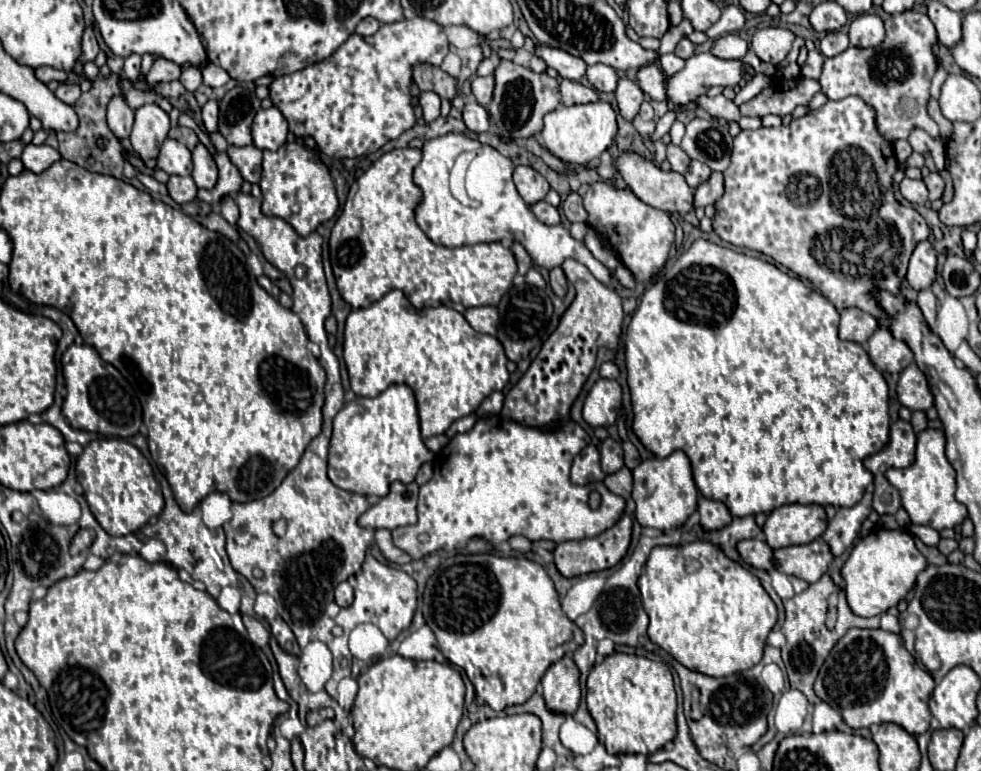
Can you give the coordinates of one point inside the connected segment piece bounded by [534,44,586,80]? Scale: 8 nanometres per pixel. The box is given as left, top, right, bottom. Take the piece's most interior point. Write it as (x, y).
(568, 66)

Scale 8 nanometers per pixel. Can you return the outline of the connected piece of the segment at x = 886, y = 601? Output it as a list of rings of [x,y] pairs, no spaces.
[[[872,530],[862,538],[842,568],[846,580],[846,598],[858,616],[876,616],[886,612],[914,588],[916,576],[928,566],[924,554],[916,548],[914,536],[906,530]]]

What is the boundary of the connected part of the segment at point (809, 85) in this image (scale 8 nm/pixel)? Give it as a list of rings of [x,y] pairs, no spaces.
[[[804,76],[792,80],[772,78],[772,84],[768,84],[760,94],[740,106],[740,114],[758,118],[766,114],[786,116],[792,114],[796,106],[808,104],[816,92],[820,92],[818,80],[810,80]]]

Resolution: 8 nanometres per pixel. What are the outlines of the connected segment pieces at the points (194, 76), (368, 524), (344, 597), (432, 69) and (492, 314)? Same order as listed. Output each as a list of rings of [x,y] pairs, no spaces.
[[[189,66],[182,72],[179,81],[183,84],[187,91],[195,92],[202,84],[202,72],[198,68]]]
[[[392,482],[390,492],[372,504],[360,518],[358,524],[368,530],[394,530],[398,526],[408,526],[418,520],[416,516],[416,502],[418,502],[418,484],[402,484]]]
[[[340,582],[336,586],[336,604],[338,606],[350,606],[350,602],[354,600],[354,590],[348,582]]]
[[[430,64],[416,66],[414,68],[414,82],[422,92],[432,90],[440,98],[446,98],[446,100],[452,100],[458,94],[456,80],[452,76],[448,76],[446,72],[442,72],[438,66],[430,66]]]
[[[480,306],[480,308],[470,308],[464,312],[464,318],[468,324],[482,334],[496,334],[498,328],[498,310],[494,306]]]

